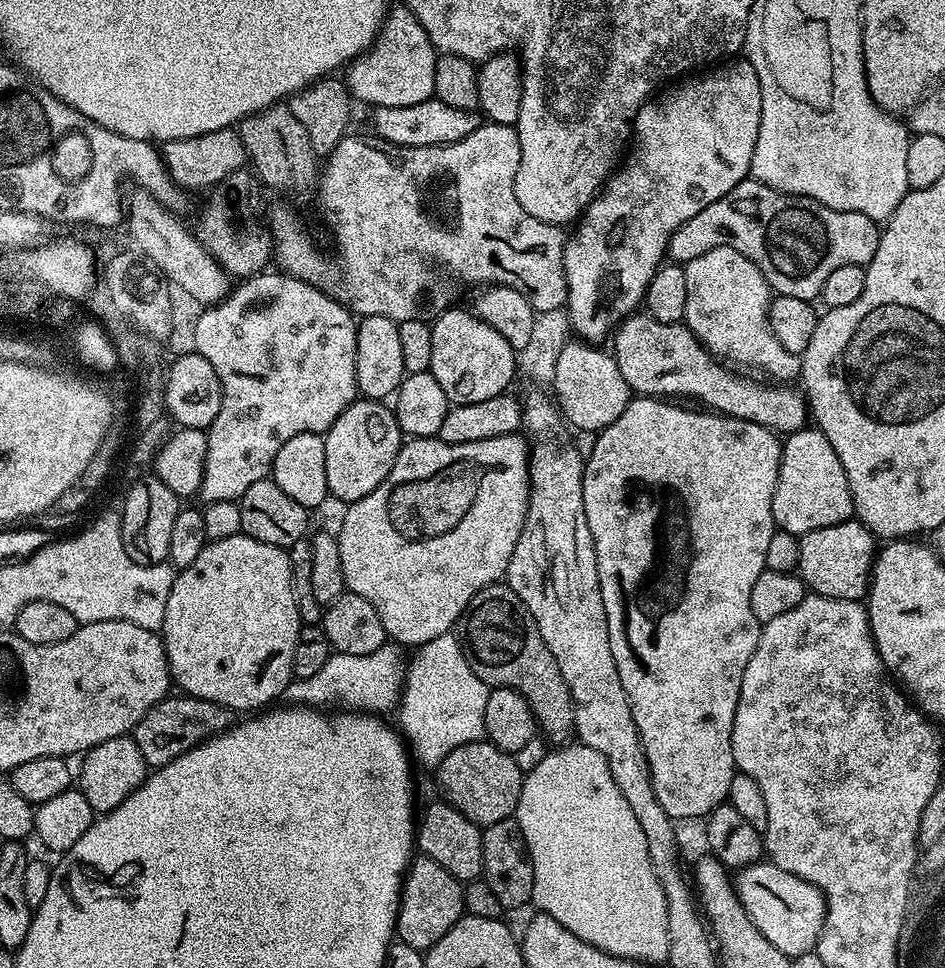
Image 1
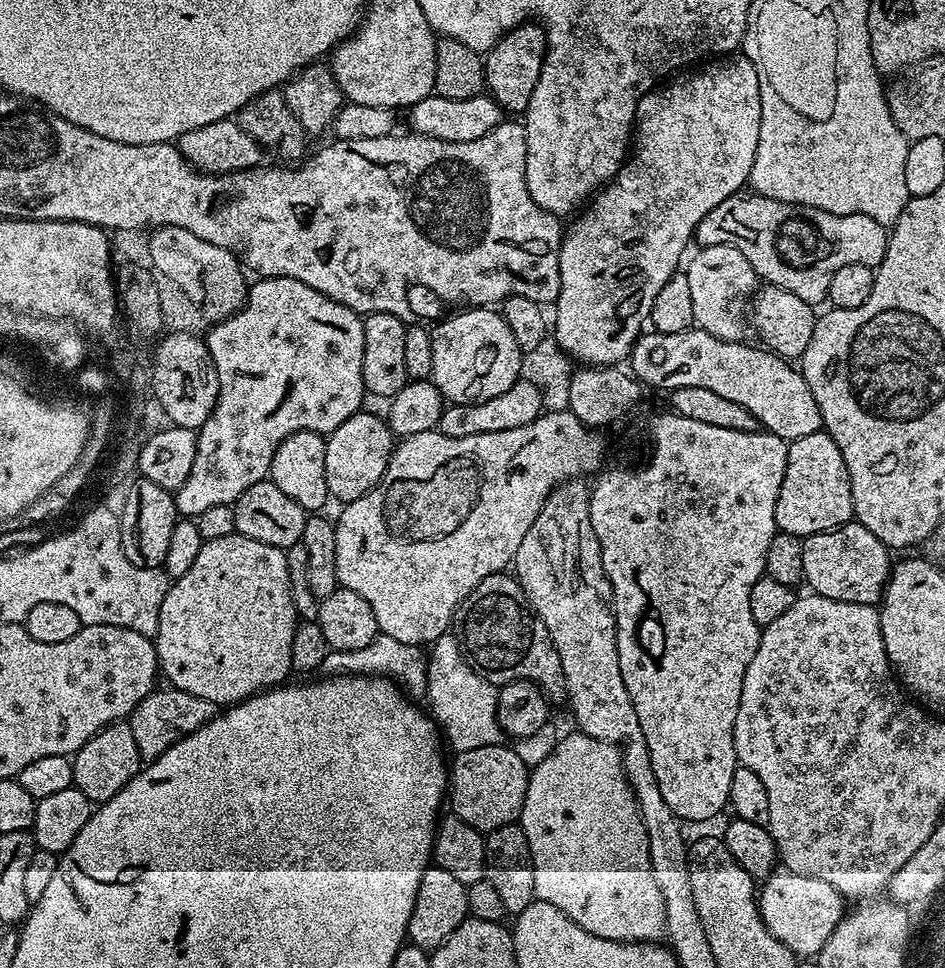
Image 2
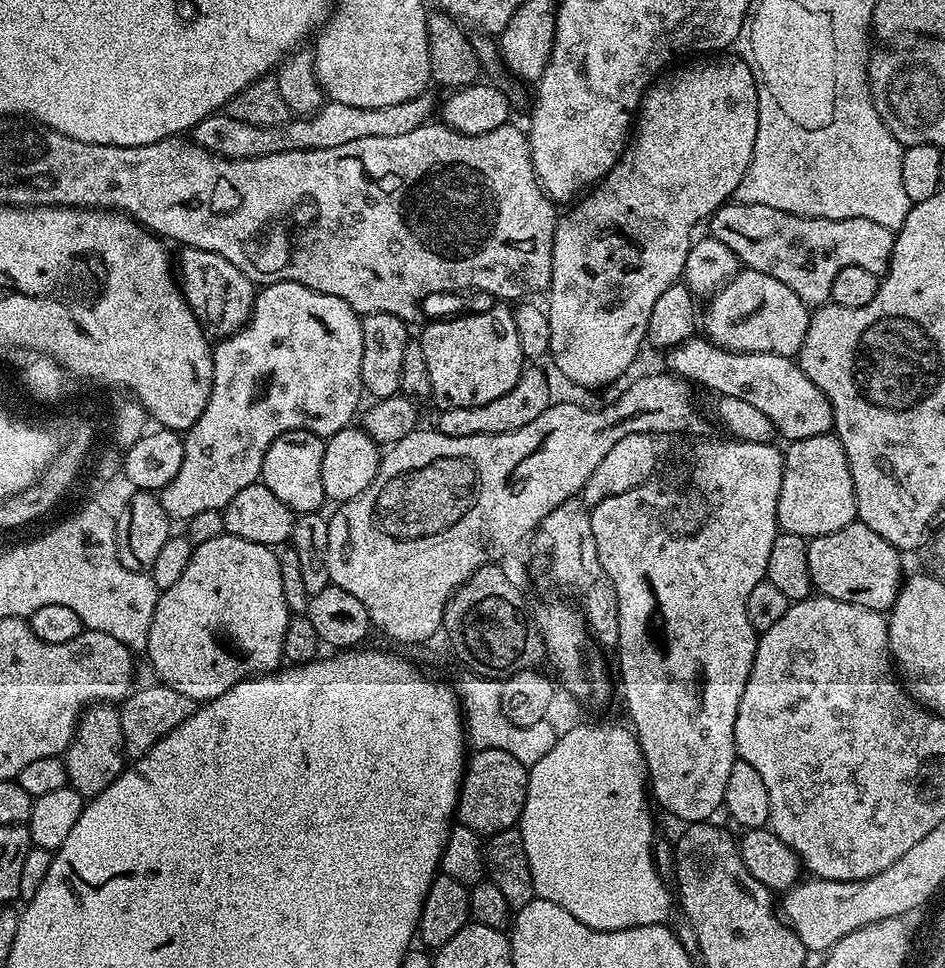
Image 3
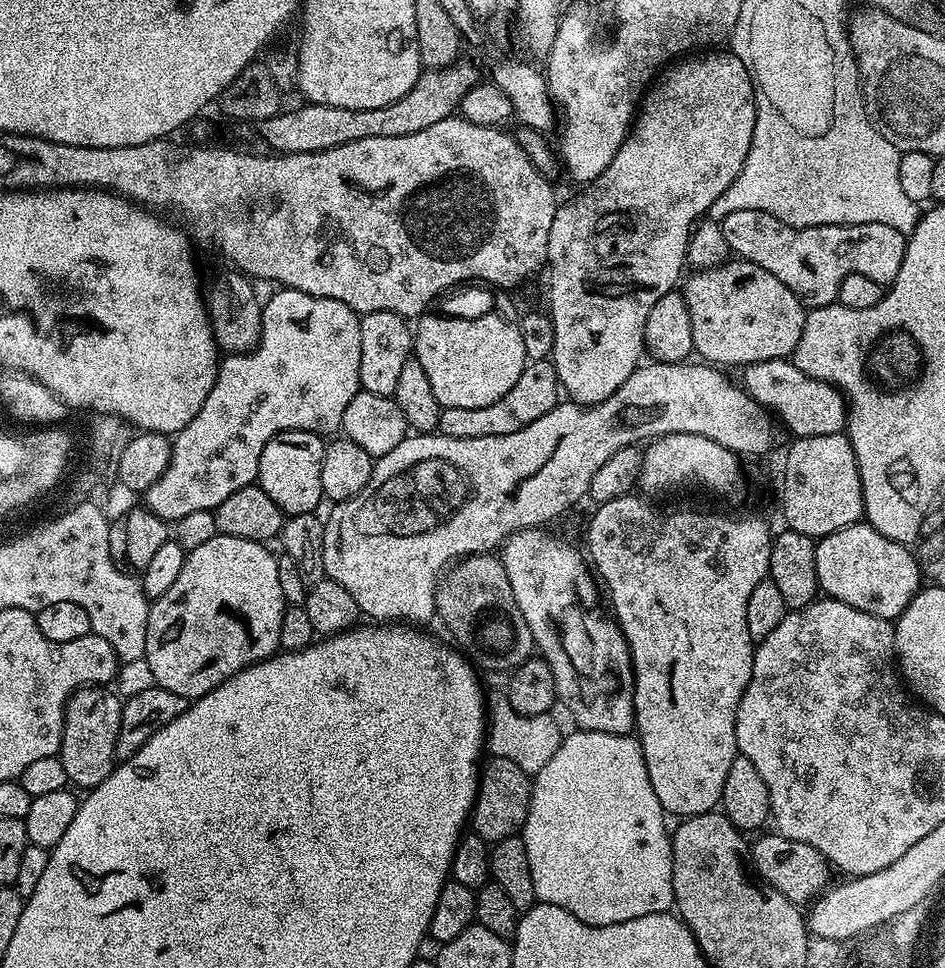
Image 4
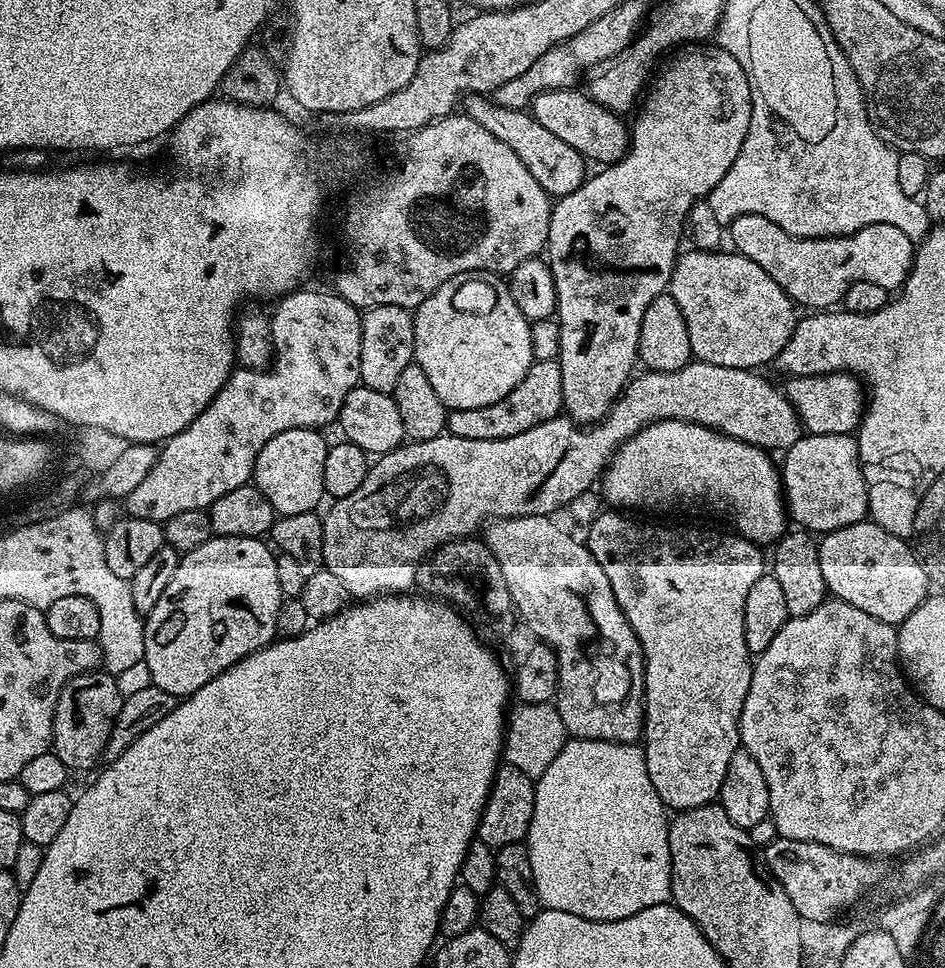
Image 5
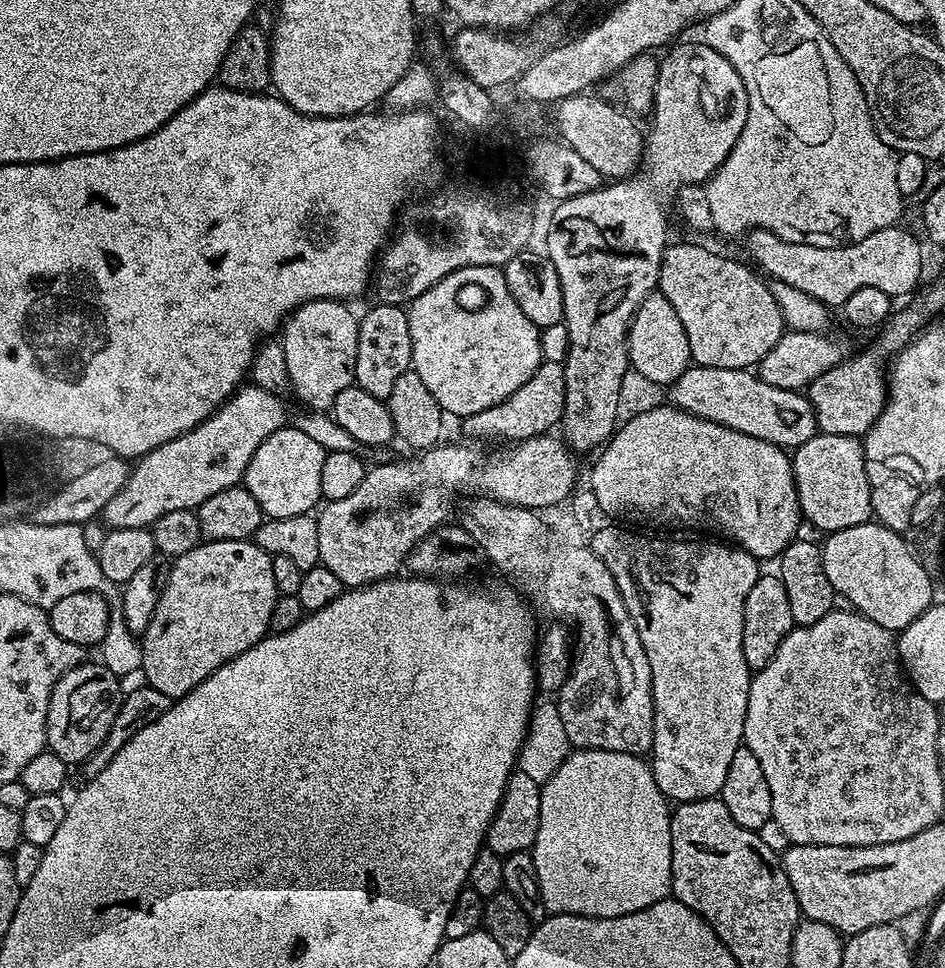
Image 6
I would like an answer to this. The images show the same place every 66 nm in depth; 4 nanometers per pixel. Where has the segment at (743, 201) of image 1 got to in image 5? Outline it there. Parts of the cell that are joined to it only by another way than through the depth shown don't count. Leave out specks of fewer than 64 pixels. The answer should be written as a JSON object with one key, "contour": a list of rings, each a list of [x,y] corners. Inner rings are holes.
{"contour":[[[742,214],[730,225],[731,247],[741,252],[750,262],[758,262],[782,290],[797,305],[805,304],[808,310],[828,310],[839,305],[844,299],[846,290],[854,282],[875,282],[889,290],[903,288],[906,278],[912,269],[912,258],[914,255],[914,242],[898,230],[898,226],[889,224],[875,224],[866,226],[857,232],[851,232],[848,236],[819,236],[818,238],[802,238],[791,236],[782,230],[782,226],[774,226],[770,218],[762,218],[762,214]]]}

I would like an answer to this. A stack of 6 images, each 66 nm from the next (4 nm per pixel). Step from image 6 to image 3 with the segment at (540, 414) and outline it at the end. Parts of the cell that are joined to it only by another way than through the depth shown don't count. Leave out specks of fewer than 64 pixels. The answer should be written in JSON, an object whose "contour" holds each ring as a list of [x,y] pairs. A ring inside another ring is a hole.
{"contour":[[[525,367],[518,382],[502,398],[494,398],[494,402],[486,402],[482,406],[448,406],[434,424],[435,431],[446,434],[450,438],[470,438],[471,436],[497,436],[510,430],[522,430],[522,426],[530,426],[542,410],[552,405],[550,398],[548,373],[544,368]]]}

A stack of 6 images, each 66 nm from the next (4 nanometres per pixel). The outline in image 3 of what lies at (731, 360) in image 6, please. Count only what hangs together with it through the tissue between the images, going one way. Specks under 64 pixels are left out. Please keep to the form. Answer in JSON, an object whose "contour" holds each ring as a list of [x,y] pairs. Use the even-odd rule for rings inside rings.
{"contour":[[[744,268],[736,273],[727,284],[716,289],[712,293],[710,299],[707,301],[708,309],[703,309],[702,312],[702,330],[704,328],[705,337],[711,341],[712,344],[718,345],[722,349],[729,349],[732,352],[746,352],[746,353],[776,353],[779,356],[795,357],[799,355],[802,342],[805,341],[806,330],[809,329],[809,305],[802,302],[802,298],[798,298],[798,294],[794,294],[794,290],[790,290],[790,286],[785,286],[783,282],[778,282],[778,278],[770,278],[770,274],[762,274],[753,268]]]}

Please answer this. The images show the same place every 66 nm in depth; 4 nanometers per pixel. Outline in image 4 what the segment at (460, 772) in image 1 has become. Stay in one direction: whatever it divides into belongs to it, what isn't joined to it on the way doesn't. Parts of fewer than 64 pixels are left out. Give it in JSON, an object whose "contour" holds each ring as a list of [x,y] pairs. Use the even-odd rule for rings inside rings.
{"contour":[[[492,756],[483,761],[480,769],[480,784],[476,788],[476,800],[472,803],[470,828],[483,840],[495,842],[517,835],[526,822],[530,810],[533,777],[522,770],[510,758]]]}

